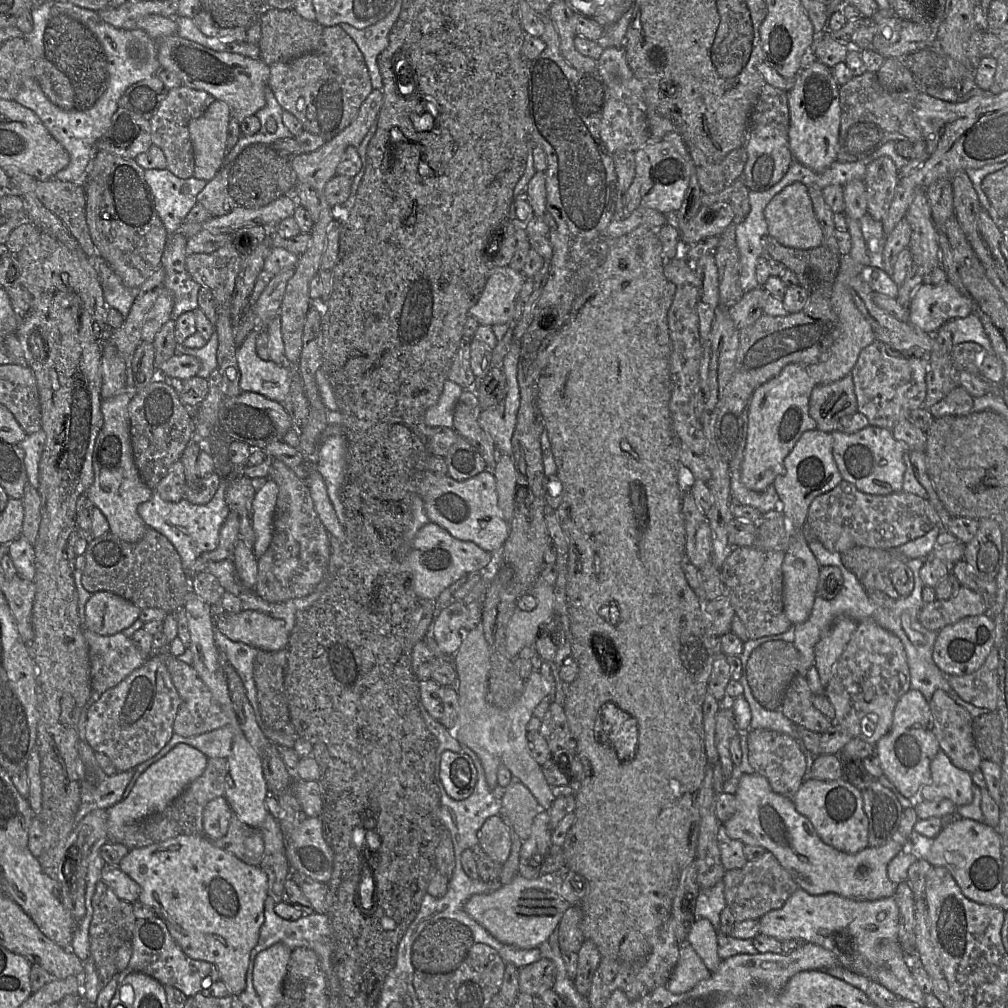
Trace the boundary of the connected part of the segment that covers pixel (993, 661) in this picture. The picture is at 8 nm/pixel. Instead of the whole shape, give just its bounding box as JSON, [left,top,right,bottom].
[946,646,999,711]

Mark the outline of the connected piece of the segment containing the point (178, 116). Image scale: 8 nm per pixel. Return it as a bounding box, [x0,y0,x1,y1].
[149,85,216,179]

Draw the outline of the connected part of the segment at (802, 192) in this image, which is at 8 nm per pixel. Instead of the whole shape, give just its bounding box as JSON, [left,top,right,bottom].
[764,182,823,250]

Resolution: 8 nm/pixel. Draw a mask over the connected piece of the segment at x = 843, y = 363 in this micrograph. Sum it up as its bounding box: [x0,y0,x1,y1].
[741,281,876,492]

